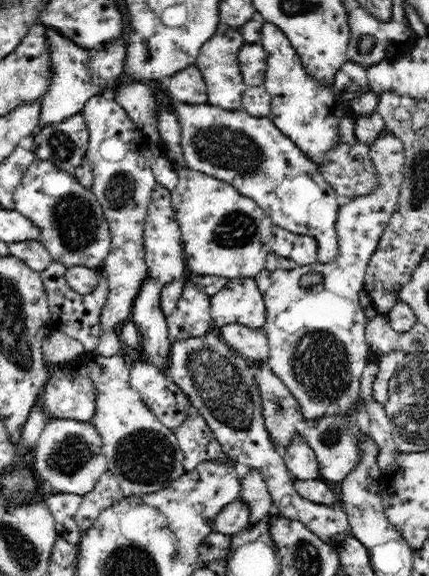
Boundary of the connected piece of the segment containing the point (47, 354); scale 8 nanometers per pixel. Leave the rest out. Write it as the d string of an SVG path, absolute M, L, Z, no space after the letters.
M56 329L44 337L42 352L45 361L52 366L60 366L64 362L75 362L86 351L80 341L70 339Z

